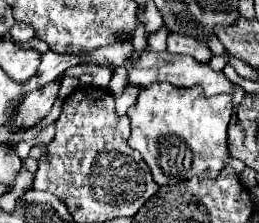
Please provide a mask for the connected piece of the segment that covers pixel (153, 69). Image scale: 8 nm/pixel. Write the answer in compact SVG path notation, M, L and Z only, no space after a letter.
M143 52L139 62L129 70L129 82L133 84L141 84L141 86L149 86L153 82L169 82L173 86L179 88L191 88L191 86L201 86L205 90L207 96L213 94L233 94L235 84L223 74L213 70L209 64L203 62L195 62L195 58L191 56L183 56L183 54L171 54L171 52Z

